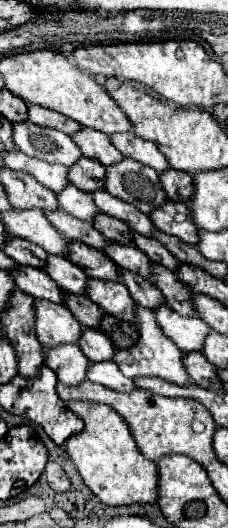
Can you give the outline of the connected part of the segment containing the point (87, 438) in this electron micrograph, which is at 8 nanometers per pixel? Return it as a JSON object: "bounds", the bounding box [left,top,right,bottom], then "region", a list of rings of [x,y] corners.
{"bounds":[65,400,157,506],"region":[[[69,400],[67,408],[71,412],[75,412],[81,420],[83,420],[83,430],[75,436],[71,436],[65,442],[65,450],[69,454],[69,458],[73,460],[73,464],[77,466],[81,478],[85,480],[85,484],[93,490],[93,494],[107,506],[123,506],[123,504],[137,504],[137,502],[155,502],[157,500],[157,464],[147,460],[137,444],[133,442],[133,436],[129,432],[129,426],[125,424],[125,420],[111,408],[111,406],[103,406],[97,402],[79,402],[79,400]]]}

